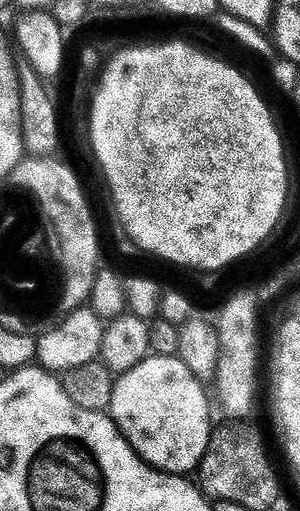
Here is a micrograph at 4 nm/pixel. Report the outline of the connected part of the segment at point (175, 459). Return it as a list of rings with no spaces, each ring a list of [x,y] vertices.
[[[148,356],[146,361],[133,367],[116,380],[109,416],[136,453],[153,469],[172,475],[191,475],[198,470],[211,442],[211,405],[207,402],[204,382],[193,375],[191,368],[178,356]]]

